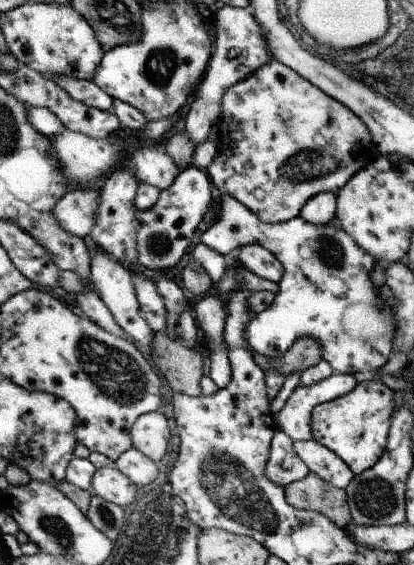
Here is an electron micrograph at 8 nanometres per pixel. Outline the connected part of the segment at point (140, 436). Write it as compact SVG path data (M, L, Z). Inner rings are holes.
M153 411L140 416L136 420L131 436L134 440L134 447L146 457L150 457L156 464L168 452L170 428L162 412Z

